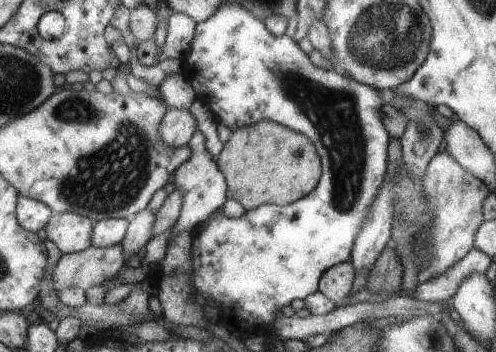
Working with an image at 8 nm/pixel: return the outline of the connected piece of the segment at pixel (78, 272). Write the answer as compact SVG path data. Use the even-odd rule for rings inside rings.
M121 244L109 248L91 246L84 251L62 255L51 272L53 289L55 292L68 288L86 291L112 279L125 262Z

